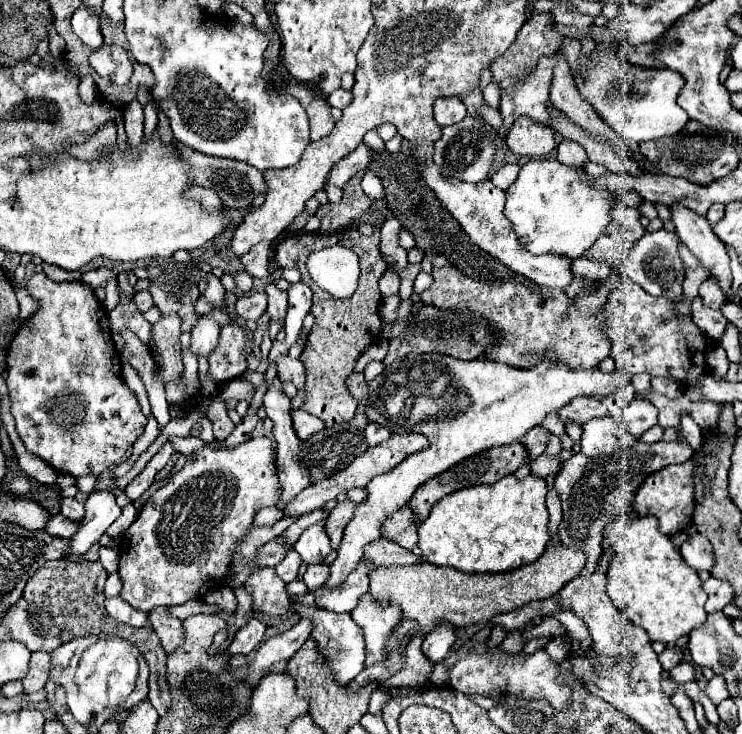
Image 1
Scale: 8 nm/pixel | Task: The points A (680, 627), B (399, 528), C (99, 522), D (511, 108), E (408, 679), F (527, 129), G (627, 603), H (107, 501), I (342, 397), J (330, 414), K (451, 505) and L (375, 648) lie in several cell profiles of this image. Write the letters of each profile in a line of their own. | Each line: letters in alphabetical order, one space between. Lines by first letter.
A G
B
C H
D
E
F
I J
K
L

